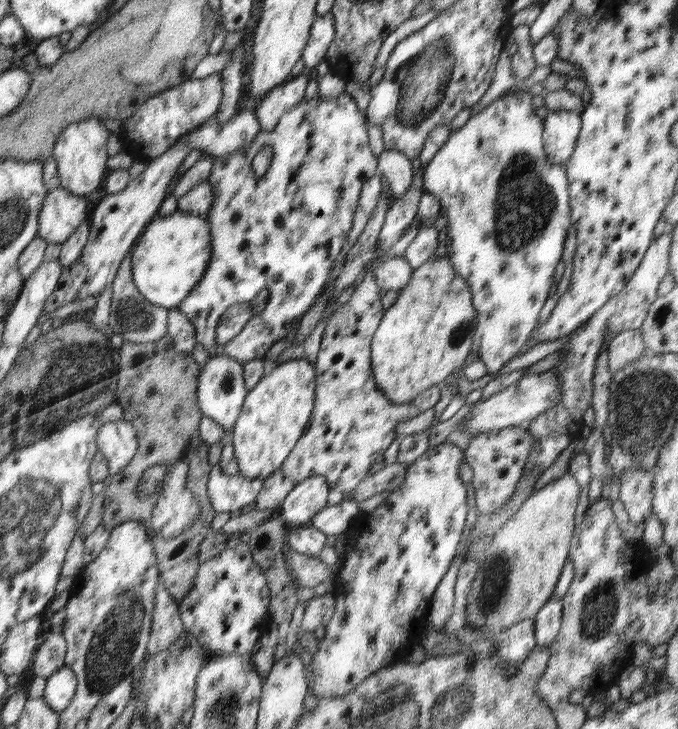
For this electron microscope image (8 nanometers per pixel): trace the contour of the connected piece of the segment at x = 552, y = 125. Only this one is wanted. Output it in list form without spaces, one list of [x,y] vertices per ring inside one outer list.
[[[574,110],[542,112],[543,145],[551,165],[564,164],[575,149],[581,129],[581,113]]]

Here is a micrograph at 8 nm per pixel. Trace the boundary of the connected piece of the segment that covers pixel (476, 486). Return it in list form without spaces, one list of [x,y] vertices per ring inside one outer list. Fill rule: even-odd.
[[[512,426],[498,432],[478,433],[470,439],[466,450],[463,450],[466,464],[473,470],[471,484],[474,495],[471,497],[476,504],[476,510],[483,515],[490,516],[493,512],[498,512],[514,494],[516,485],[523,476],[535,439],[534,435],[526,430]]]

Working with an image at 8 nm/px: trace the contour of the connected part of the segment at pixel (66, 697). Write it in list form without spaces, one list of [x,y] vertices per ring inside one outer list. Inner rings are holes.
[[[63,667],[46,679],[44,700],[58,713],[61,713],[75,695],[77,678],[70,668]]]

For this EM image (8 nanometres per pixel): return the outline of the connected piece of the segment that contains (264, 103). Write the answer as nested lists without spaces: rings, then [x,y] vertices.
[[[307,73],[291,77],[271,90],[255,106],[255,115],[262,132],[274,130],[282,115],[304,98],[308,81]]]

